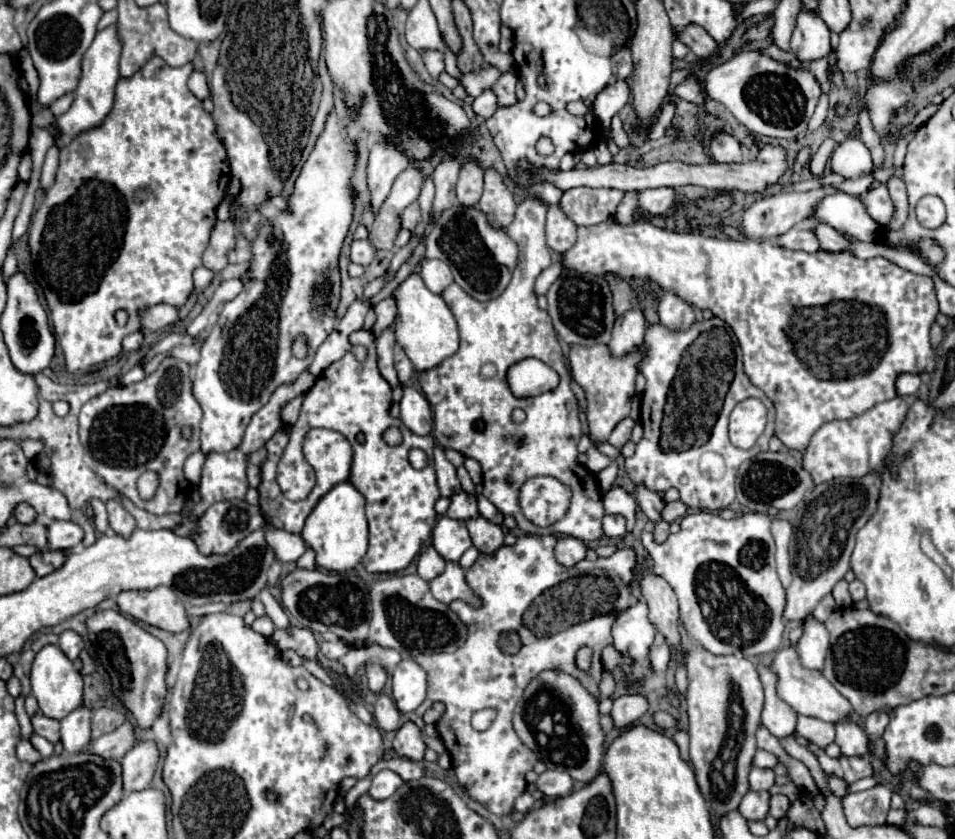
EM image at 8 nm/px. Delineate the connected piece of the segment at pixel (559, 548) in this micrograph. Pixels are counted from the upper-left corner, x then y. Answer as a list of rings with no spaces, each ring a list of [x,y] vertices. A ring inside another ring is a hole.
[[[563,537],[555,545],[555,559],[563,567],[573,567],[575,563],[585,559],[585,551],[587,551],[587,547],[583,541],[579,541],[575,537]]]

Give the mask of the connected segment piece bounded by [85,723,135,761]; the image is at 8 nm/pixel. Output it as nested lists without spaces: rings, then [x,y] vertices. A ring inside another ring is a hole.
[[[123,723],[113,733],[107,733],[103,737],[91,741],[85,751],[91,755],[99,755],[105,761],[107,759],[121,759],[133,747],[133,739],[135,739],[133,727],[129,723]]]

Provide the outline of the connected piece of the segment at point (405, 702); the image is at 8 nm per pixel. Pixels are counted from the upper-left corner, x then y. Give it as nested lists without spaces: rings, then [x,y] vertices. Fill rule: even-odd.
[[[403,659],[395,667],[391,683],[393,683],[393,701],[397,709],[403,713],[415,711],[427,695],[427,673],[413,659]]]

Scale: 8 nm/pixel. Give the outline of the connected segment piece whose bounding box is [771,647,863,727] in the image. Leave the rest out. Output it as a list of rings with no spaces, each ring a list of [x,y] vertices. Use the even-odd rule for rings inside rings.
[[[785,647],[781,651],[777,651],[775,661],[771,665],[771,669],[779,675],[779,683],[777,683],[777,695],[789,703],[799,715],[807,715],[807,717],[817,717],[821,721],[829,721],[829,723],[841,723],[841,721],[853,721],[857,725],[863,727],[863,719],[855,713],[855,709],[851,707],[851,703],[823,677],[821,671],[811,671],[805,669],[799,661],[797,649],[795,647]]]

